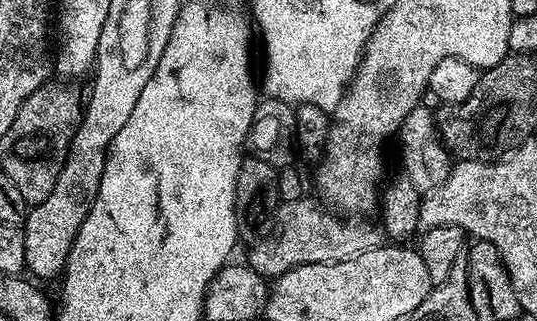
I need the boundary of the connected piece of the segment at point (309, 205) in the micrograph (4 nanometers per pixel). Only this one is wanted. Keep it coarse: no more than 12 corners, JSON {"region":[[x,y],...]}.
{"region":[[304,196],[274,207],[251,250],[268,280],[380,245],[371,226]]}

